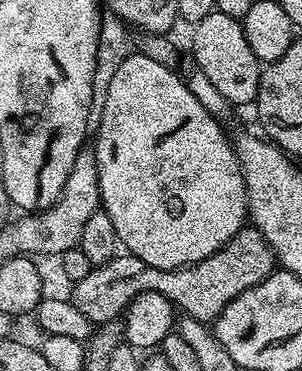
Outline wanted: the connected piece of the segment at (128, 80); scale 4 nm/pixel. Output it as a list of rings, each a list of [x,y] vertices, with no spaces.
[[[138,53],[117,68],[106,94],[100,129],[93,136],[99,166],[101,207],[109,213],[120,244],[145,265],[177,269],[217,253],[248,222],[247,190],[232,140],[219,123],[189,93],[172,68]]]

